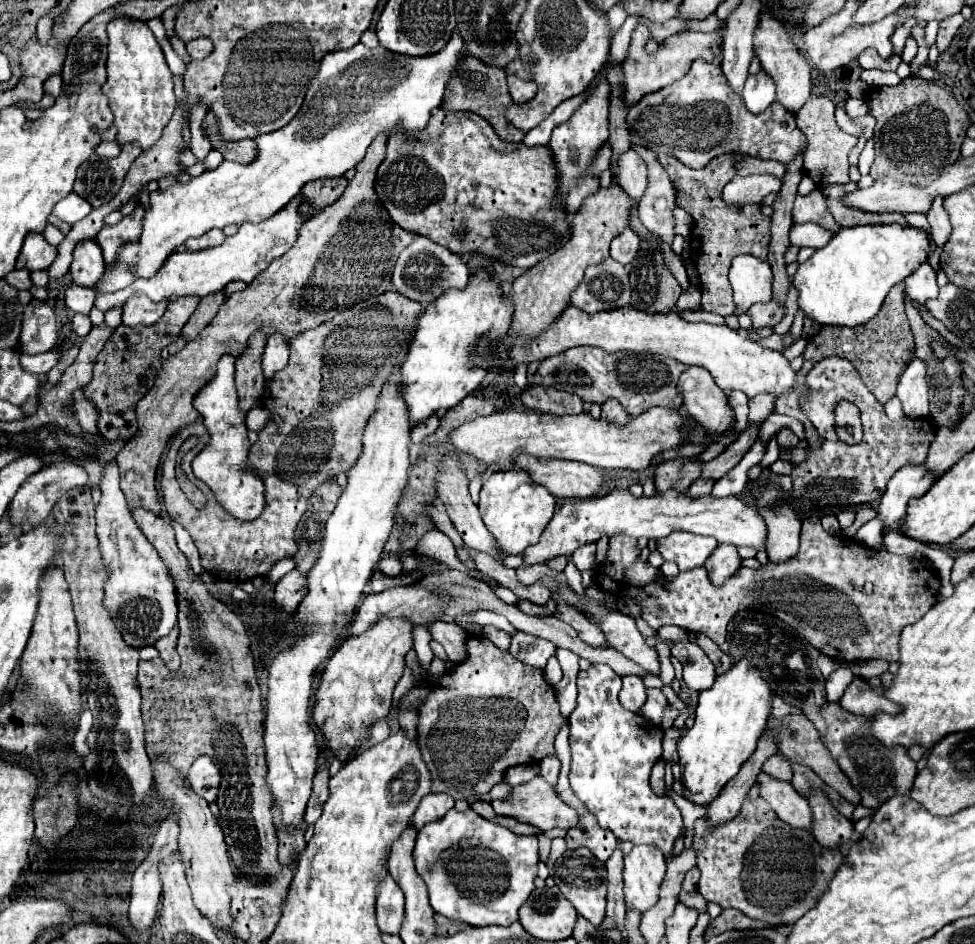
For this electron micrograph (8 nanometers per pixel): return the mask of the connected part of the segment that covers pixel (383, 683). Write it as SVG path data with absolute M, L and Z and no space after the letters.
M380 617L366 633L358 635L358 637L348 637L338 651L330 657L324 675L322 675L322 685L316 693L316 705L314 705L314 721L320 727L320 731L326 737L326 745L330 747L330 751L340 757L342 761L348 757L348 753L352 753L356 747L360 747L360 743L368 737L368 729L382 717L388 715L390 707L392 707L392 691L398 683L398 679L402 677L404 671L404 657L406 653L414 647L414 623L408 617Z

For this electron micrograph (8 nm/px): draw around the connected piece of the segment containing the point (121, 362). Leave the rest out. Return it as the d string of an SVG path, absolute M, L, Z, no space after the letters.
M182 297L176 301L176 305L168 305L162 319L150 329L130 329L126 325L120 325L110 335L104 349L96 357L94 377L84 387L84 397L94 403L100 415L98 431L106 439L132 437L136 433L136 405L154 385L154 379L160 369L160 351L178 339L182 327L196 311L198 303L198 297Z

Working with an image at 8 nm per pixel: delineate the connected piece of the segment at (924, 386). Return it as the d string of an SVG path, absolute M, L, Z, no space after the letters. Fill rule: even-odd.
M918 357L910 361L910 365L904 369L900 383L898 383L898 399L902 401L904 413L912 419L926 417L930 407L930 395L928 395L928 379L926 379L926 363Z

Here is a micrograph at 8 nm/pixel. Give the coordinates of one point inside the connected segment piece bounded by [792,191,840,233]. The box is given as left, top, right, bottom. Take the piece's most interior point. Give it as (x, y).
(811, 209)

